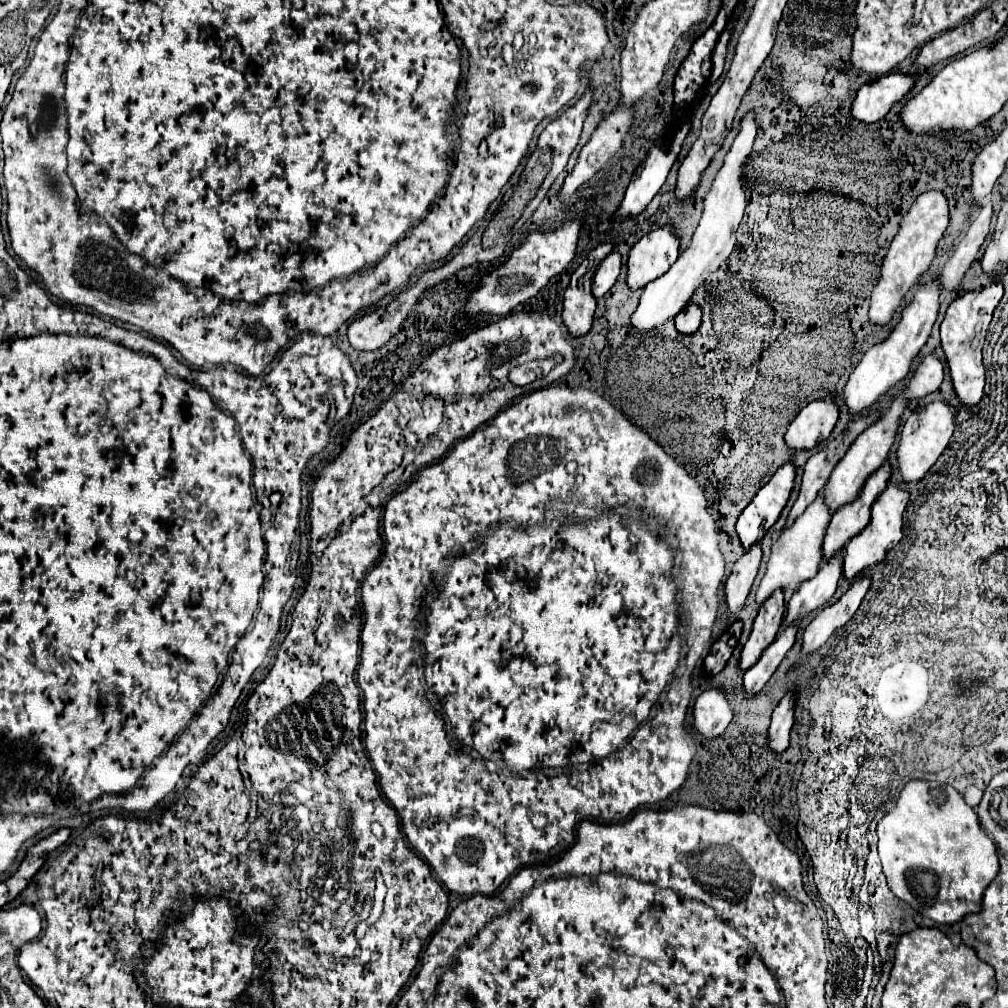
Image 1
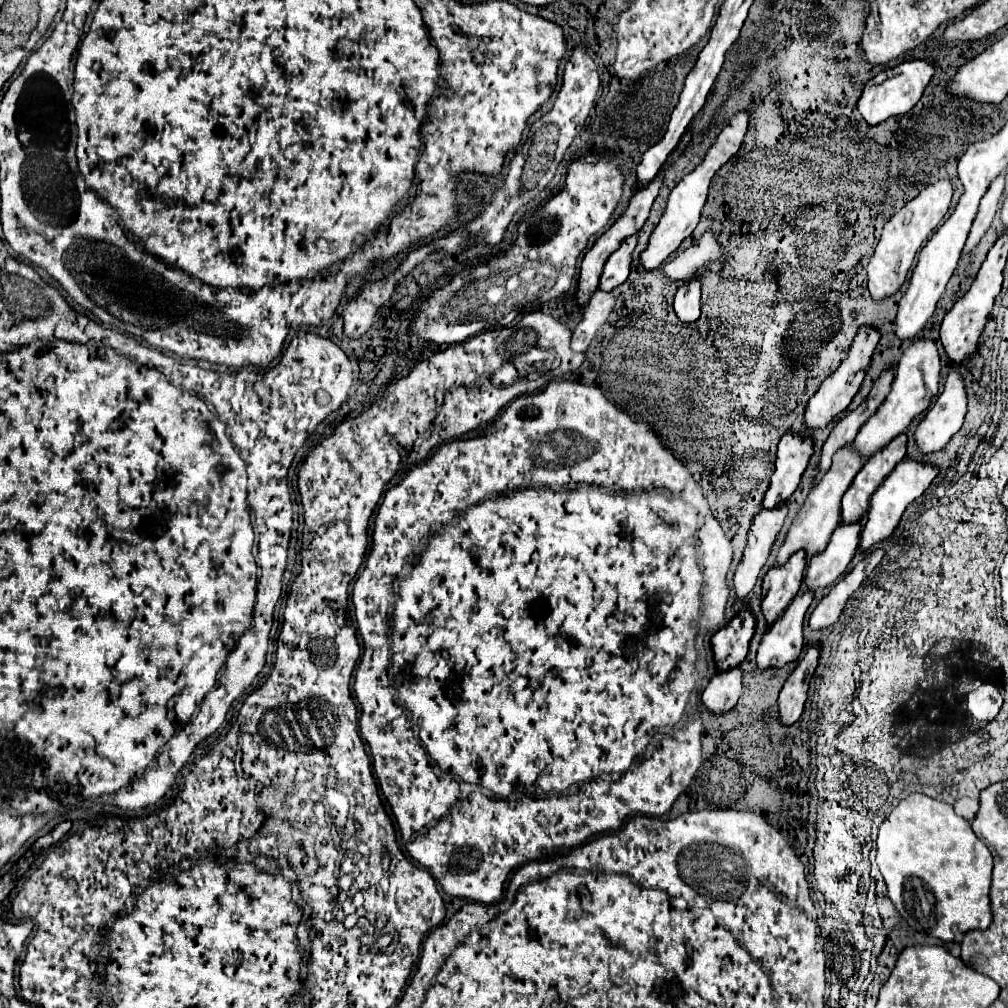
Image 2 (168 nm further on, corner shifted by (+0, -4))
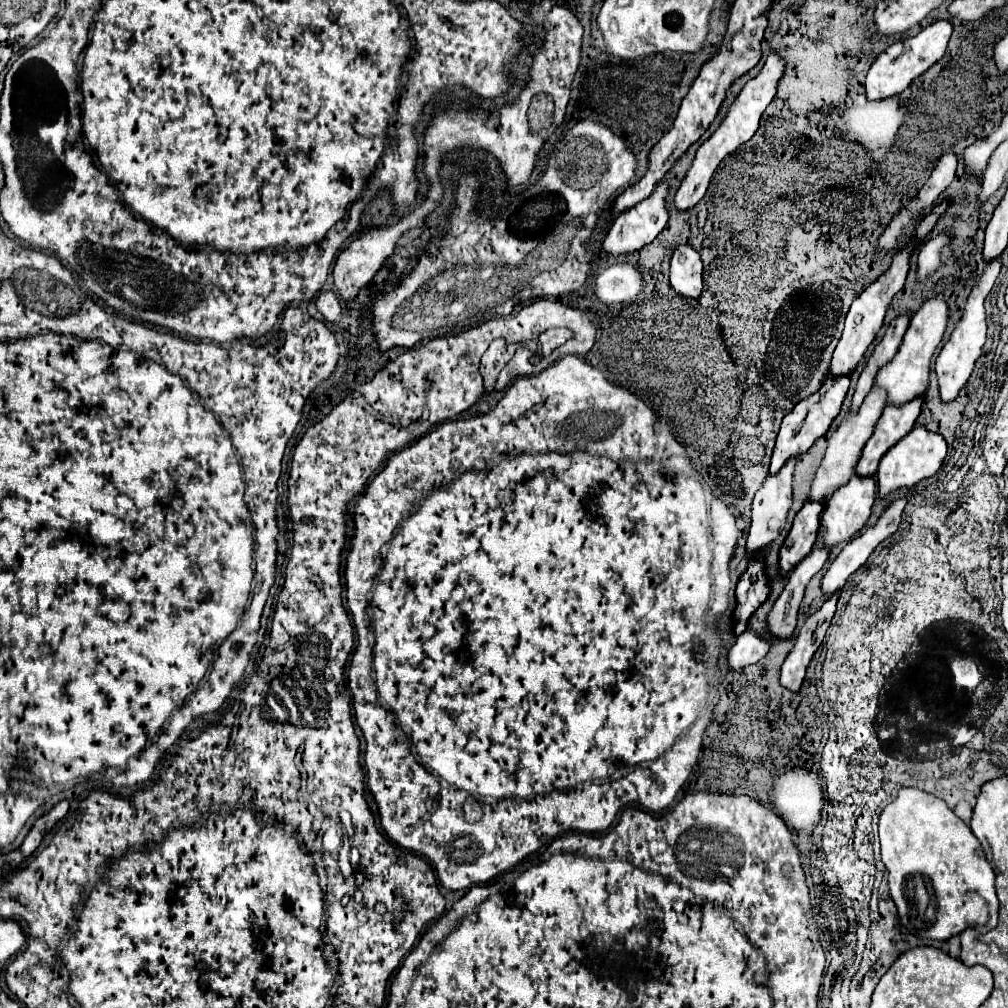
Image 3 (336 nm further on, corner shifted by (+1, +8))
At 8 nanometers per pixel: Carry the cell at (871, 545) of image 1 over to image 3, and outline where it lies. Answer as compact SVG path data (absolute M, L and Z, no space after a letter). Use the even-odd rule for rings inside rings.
M915 424L915 428L899 444L895 444L879 462L879 468L877 468L879 494L885 496L899 490L901 486L915 486L919 480L933 476L941 468L945 454L947 454L947 444L943 436L927 430L925 426Z

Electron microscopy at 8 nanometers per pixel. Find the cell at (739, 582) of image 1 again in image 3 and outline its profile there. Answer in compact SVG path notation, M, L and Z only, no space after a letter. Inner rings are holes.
M791 458L777 474L769 474L753 498L751 530L747 538L749 556L769 546L785 528L787 512L791 508L791 480L795 462L797 458Z

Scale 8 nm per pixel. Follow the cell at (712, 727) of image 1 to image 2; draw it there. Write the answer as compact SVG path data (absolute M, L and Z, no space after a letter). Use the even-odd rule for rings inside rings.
M732 668L728 672L716 674L706 690L702 692L702 706L710 714L726 714L730 712L742 694L742 670Z

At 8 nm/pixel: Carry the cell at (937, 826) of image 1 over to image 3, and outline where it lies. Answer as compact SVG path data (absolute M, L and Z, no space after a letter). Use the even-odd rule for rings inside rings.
M901 788L897 798L881 812L879 818L881 856L887 866L891 898L897 906L901 924L919 940L945 942L967 928L987 932L997 924L999 900L995 894L995 872L989 866L979 840L971 828L937 796L917 788Z

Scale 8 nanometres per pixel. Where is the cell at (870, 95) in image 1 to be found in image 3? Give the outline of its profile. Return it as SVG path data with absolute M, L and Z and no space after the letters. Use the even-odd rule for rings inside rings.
M937 20L937 22L929 24L927 28L923 28L917 36L891 44L869 68L867 86L865 86L867 100L883 100L883 98L903 92L917 76L921 76L927 68L931 68L937 60L941 60L941 56L945 54L947 42L951 38L951 32L953 32L953 24L949 20Z

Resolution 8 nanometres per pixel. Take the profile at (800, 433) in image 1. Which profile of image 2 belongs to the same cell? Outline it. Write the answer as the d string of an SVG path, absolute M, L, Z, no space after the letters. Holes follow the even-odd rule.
M862 328L852 346L850 346L850 354L848 358L844 358L844 362L838 366L838 370L834 374L830 374L824 384L820 386L820 390L810 398L808 406L806 406L806 412L804 412L804 426L808 430L818 430L818 428L826 428L840 412L844 412L848 408L848 404L852 402L854 394L858 392L862 380L864 380L864 372L870 364L870 356L874 352L874 346L878 344L878 332L872 330L872 328Z

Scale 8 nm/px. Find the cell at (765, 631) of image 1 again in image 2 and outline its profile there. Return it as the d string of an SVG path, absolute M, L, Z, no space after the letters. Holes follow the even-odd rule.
M796 552L784 566L768 570L762 584L762 592L764 592L762 612L766 618L766 628L770 628L782 616L782 612L798 594L802 586L804 566L806 566L804 552Z

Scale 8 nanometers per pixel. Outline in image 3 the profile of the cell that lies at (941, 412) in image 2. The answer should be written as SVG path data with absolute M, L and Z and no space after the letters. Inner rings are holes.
M1001 258L997 260L989 260L983 268L983 272L979 274L979 278L975 280L975 286L971 288L971 294L967 298L967 304L963 308L963 316L957 322L951 338L945 342L945 346L941 348L937 360L935 360L935 372L937 372L937 380L939 380L939 392L943 402L951 402L957 398L959 390L965 386L965 382L969 380L973 366L977 362L977 358L981 356L981 348L985 344L985 334L987 334L987 324L985 324L985 308L983 308L983 300L989 294L989 290L995 284L995 278L999 276L1001 270Z

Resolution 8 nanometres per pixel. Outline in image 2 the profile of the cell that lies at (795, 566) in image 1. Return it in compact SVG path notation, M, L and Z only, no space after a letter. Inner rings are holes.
M850 444L844 446L842 450L838 450L834 454L834 460L832 460L832 468L824 474L824 478L812 488L812 492L808 494L804 506L800 508L800 512L796 514L788 534L786 534L786 540L776 556L776 562L774 566L784 566L784 562L788 562L788 558L794 554L794 552L800 552L804 550L808 558L820 554L826 546L828 546L828 540L832 536L832 532L836 530L838 522L840 522L840 500L844 496L844 492L850 488L854 476L860 472L862 468L862 458L856 456L852 450L850 450Z

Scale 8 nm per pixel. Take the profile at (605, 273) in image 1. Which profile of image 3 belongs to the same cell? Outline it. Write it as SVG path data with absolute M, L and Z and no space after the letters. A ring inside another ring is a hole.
M661 180L659 184L657 184L657 188L651 192L651 196L647 196L643 202L639 202L639 204L635 204L633 208L629 208L627 212L621 212L617 218L615 218L615 222L613 222L613 226L611 226L611 230L609 230L609 234L607 234L607 238L605 238L605 252L609 252L609 254L627 254L627 252L635 252L635 250L641 250L645 244L649 244L649 242L653 242L655 238L657 238L657 234L665 228L665 224L667 224L667 220L669 220L669 212L667 212L667 192L669 192L669 184L665 182L665 180Z

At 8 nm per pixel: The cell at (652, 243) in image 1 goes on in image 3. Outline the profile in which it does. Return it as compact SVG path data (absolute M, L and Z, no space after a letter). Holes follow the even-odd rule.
M771 52L771 54L767 56L767 62L765 62L763 70L743 86L741 94L739 94L737 100L731 104L731 108L729 108L725 120L721 122L721 126L719 126L719 128L713 132L713 136L711 136L707 142L703 142L701 148L697 150L697 156L695 156L695 160L693 160L693 166L691 166L691 170L687 172L687 176L683 178L681 188L679 188L677 194L675 194L675 208L677 208L677 210L687 210L687 208L695 206L695 204L705 196L707 186L709 186L709 182L711 182L711 176L713 176L715 168L721 164L721 160L723 160L727 154L735 152L741 144L745 144L745 142L755 134L755 130L759 128L761 114L765 112L765 108L771 104L771 100L773 100L775 94L777 94L777 84L779 84L779 80L783 78L783 72L785 72L785 60L783 60L777 52Z

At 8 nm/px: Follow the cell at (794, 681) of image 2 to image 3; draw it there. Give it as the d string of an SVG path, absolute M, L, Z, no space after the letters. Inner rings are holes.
M835 592L833 596L827 598L827 602L815 612L811 614L805 624L801 626L797 638L795 638L795 646L789 652L789 656L783 662L781 668L781 686L789 688L793 692L799 690L803 678L805 678L805 670L815 654L815 650L819 648L819 644L825 638L825 632L831 624L831 618L835 614L835 604L839 600L839 592Z

